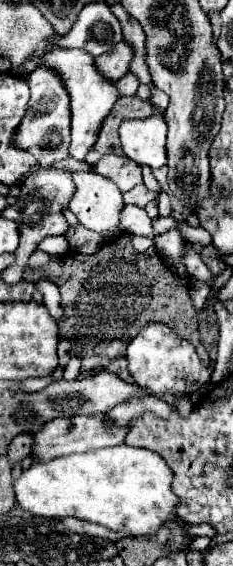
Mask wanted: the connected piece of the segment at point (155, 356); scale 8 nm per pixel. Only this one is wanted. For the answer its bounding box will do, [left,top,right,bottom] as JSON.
[125,323,211,397]

